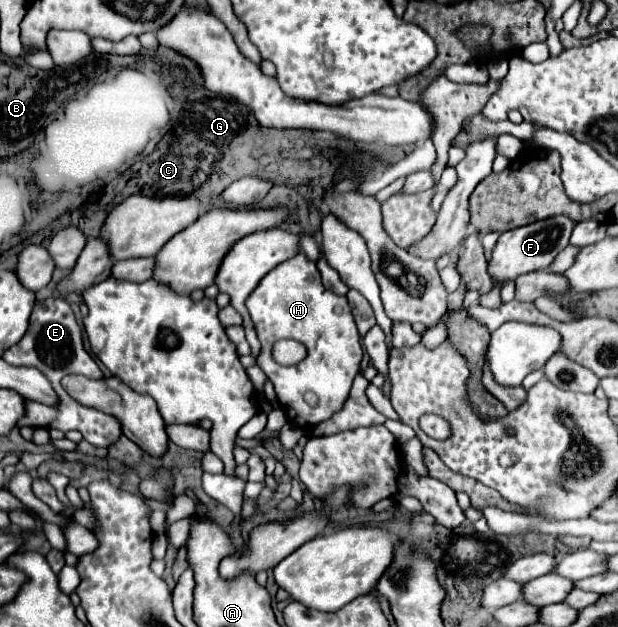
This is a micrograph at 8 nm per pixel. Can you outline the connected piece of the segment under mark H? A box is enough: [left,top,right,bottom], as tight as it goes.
[245,251,363,427]

